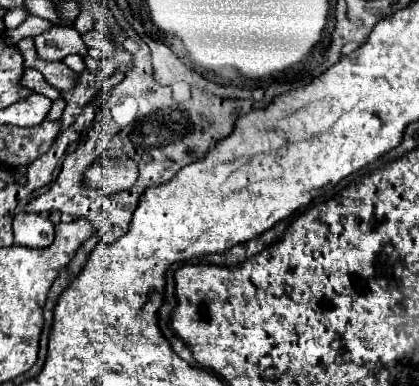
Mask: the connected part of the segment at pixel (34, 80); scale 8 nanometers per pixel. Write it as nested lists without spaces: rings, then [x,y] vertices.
[[[26,70],[26,72],[22,74],[20,84],[22,84],[24,88],[36,92],[36,94],[44,94],[44,96],[48,96],[50,100],[60,98],[60,92],[58,92],[54,86],[50,86],[38,70]]]

